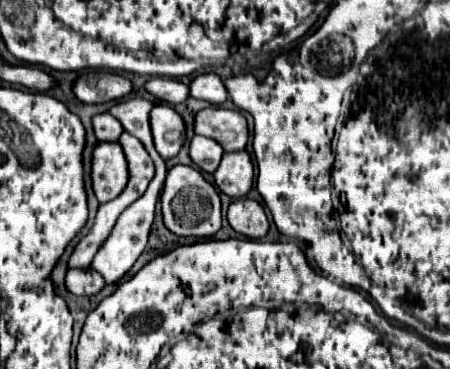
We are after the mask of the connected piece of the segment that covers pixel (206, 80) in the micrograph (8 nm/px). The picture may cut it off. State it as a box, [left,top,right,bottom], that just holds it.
[189,73,227,105]

